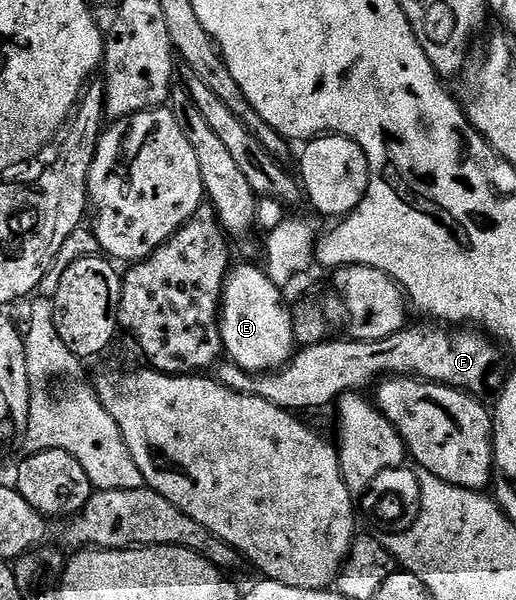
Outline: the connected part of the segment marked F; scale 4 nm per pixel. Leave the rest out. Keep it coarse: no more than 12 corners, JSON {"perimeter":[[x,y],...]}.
{"perimeter":[[410,326],[327,338],[265,374],[217,365],[234,392],[287,410],[392,376],[482,398],[500,384],[481,330]]}

